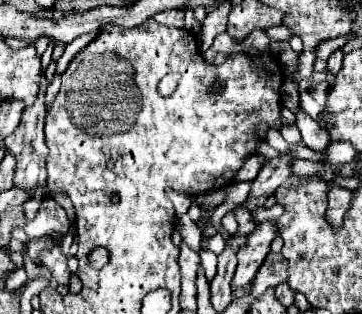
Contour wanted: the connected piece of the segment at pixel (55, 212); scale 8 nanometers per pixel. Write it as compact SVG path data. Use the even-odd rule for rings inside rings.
M45 197L37 211L37 217L25 225L25 233L29 235L29 239L35 239L35 237L45 237L51 231L67 233L69 227L71 221L65 215L65 209L59 203L55 203L51 197Z

